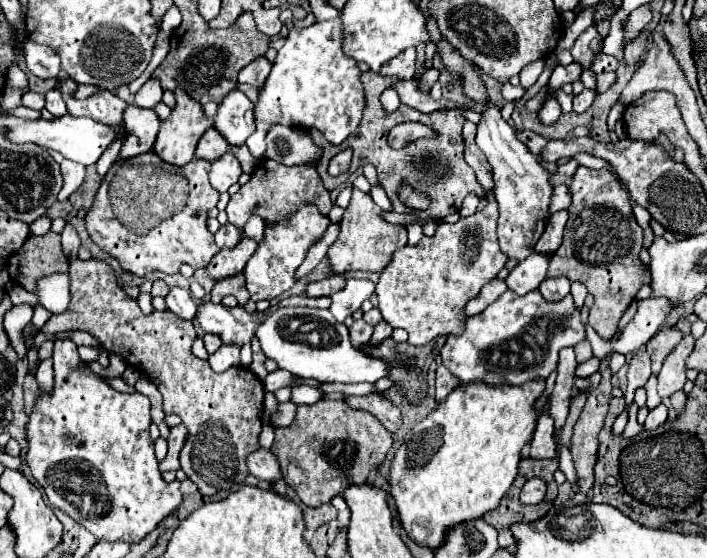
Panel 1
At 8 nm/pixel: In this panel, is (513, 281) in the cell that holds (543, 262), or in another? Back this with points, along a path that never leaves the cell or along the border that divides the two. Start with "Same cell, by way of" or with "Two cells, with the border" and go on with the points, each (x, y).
Same cell, by way of (524, 280)

